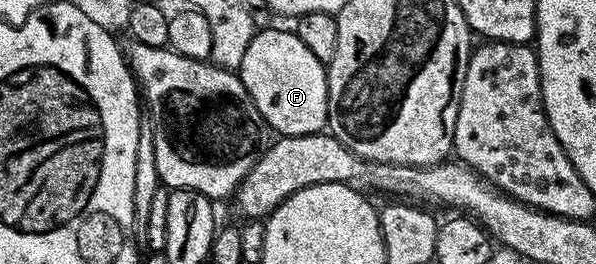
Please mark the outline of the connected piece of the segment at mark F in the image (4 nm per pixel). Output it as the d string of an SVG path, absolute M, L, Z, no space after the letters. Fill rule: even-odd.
M264 27L248 43L236 71L261 120L285 137L323 132L328 124L328 74L325 62L311 54L293 30Z

